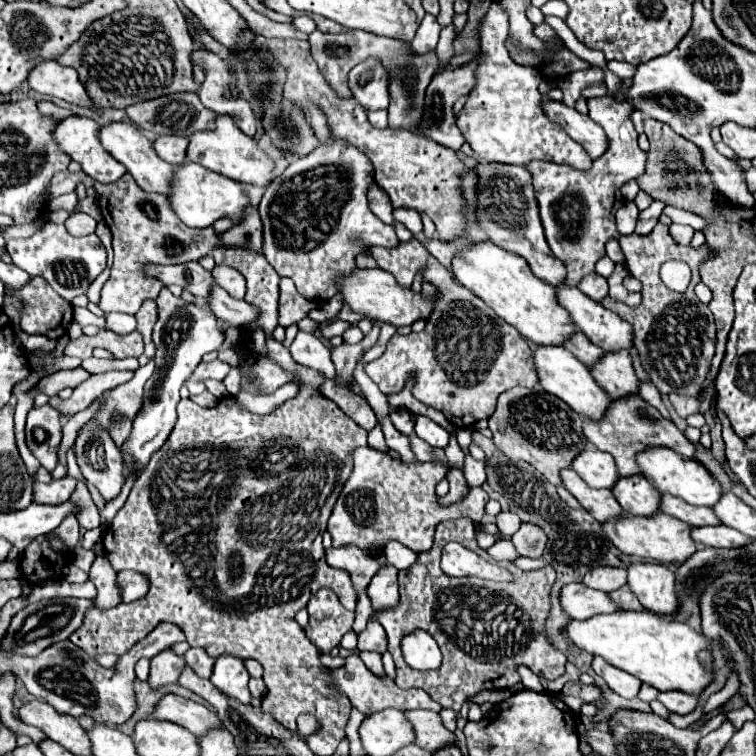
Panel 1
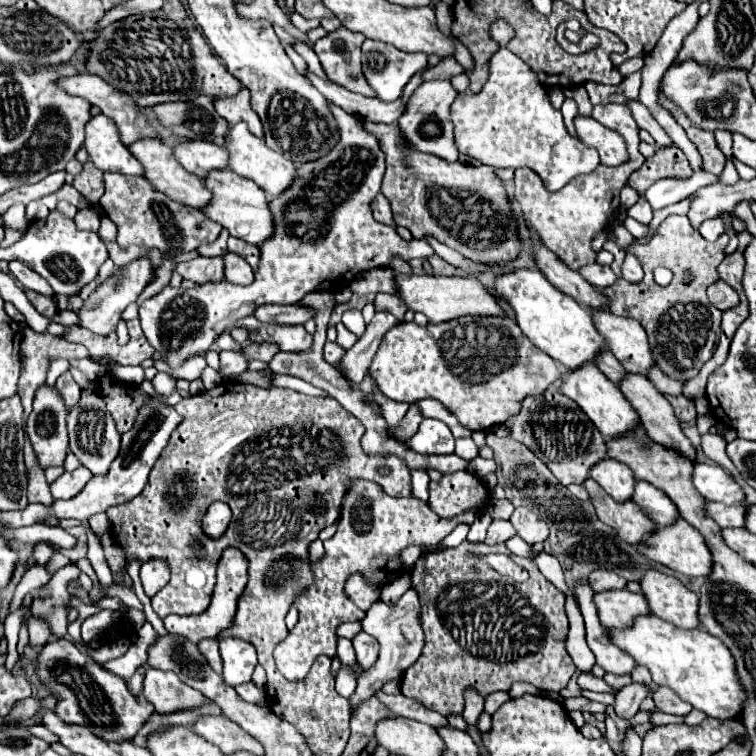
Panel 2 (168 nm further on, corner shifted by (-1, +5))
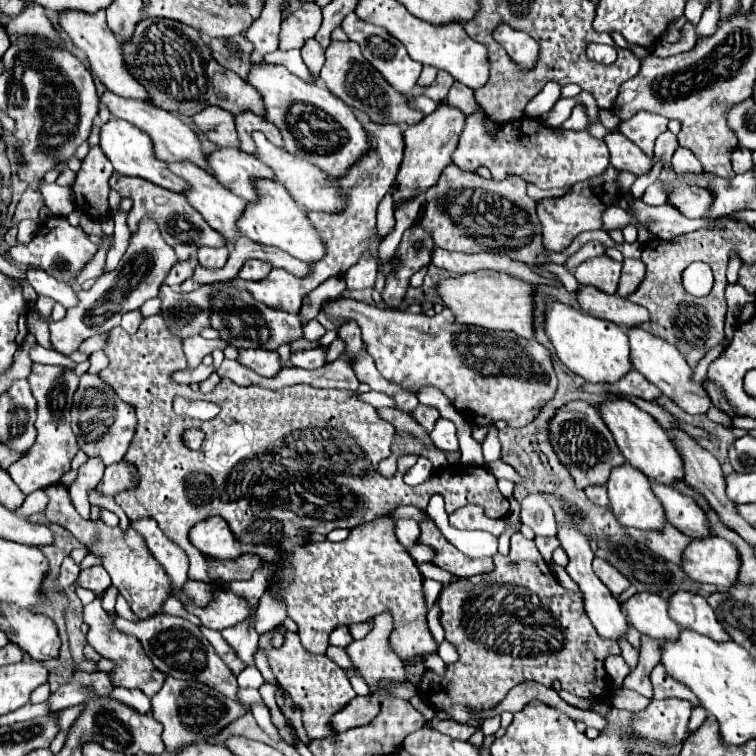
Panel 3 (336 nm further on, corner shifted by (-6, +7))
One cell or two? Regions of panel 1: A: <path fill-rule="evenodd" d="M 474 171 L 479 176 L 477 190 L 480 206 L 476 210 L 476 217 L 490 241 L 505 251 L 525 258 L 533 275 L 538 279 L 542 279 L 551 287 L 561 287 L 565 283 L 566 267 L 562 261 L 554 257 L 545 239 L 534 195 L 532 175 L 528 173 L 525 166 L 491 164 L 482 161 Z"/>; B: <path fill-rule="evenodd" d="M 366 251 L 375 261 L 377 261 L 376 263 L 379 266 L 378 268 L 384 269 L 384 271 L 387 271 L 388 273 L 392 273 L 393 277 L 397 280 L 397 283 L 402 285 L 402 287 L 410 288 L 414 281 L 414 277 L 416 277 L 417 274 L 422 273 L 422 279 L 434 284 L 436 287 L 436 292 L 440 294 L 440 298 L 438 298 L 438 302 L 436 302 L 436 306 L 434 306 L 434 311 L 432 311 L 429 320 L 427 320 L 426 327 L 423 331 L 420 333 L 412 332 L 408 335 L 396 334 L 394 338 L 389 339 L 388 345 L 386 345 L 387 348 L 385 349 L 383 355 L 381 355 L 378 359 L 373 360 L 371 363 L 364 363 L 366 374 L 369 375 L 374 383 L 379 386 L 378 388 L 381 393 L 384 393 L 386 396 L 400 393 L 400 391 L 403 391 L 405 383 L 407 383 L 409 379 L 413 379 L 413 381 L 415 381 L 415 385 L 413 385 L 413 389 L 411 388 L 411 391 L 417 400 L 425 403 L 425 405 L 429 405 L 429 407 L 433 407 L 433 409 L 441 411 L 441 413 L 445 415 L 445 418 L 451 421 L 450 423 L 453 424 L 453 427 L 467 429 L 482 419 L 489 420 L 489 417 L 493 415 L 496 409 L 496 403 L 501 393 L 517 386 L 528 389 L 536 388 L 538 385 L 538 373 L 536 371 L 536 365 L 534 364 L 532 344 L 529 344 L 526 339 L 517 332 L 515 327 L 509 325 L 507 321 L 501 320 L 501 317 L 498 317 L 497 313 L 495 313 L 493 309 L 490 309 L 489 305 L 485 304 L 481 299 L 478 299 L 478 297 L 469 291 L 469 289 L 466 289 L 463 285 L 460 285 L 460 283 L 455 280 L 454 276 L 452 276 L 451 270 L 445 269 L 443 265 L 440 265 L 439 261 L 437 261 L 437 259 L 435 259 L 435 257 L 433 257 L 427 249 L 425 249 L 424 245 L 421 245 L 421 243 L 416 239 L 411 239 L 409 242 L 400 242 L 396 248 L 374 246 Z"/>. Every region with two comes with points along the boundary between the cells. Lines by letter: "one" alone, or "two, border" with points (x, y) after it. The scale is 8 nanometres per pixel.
A: one
B: one

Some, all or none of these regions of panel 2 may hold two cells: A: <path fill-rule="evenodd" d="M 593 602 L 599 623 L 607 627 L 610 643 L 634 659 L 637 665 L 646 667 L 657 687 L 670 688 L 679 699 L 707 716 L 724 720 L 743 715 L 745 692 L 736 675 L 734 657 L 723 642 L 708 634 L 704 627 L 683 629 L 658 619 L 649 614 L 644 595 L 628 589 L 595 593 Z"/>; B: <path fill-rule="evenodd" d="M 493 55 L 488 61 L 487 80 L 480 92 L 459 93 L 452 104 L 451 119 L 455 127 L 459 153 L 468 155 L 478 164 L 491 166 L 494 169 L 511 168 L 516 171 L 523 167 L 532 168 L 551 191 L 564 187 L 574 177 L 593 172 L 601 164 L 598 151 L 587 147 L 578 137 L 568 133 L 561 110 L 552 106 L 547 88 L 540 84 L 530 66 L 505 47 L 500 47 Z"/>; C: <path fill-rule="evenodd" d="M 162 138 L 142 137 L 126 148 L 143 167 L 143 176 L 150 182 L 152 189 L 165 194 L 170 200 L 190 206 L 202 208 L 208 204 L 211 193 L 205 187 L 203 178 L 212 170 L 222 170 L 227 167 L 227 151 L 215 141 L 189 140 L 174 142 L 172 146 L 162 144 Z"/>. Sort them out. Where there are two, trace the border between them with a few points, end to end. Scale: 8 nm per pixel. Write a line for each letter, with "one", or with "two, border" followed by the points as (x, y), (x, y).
A: two, border (648, 614), (637, 615), (629, 624), (623, 627), (607, 627)
B: one
C: two, border (171, 146), (173, 157), (188, 171), (202, 179)

